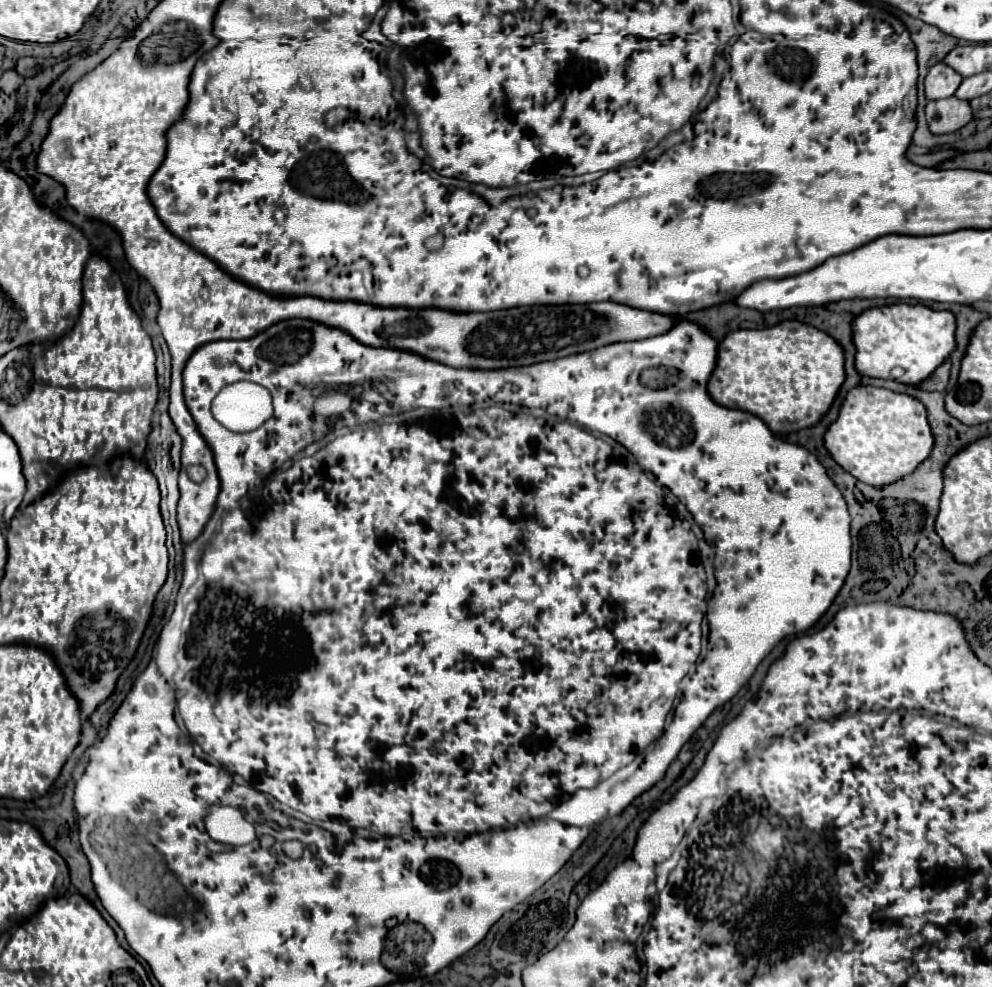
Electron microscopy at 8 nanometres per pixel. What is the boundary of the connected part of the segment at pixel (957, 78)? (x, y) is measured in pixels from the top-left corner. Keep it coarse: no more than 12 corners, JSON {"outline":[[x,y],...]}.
{"outline":[[937,63],[925,77],[925,97],[955,95],[963,81],[949,65]]}

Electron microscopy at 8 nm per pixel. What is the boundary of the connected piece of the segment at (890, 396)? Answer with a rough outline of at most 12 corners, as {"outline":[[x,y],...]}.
{"outline":[[857,385],[825,447],[879,487],[929,457],[919,399]]}

